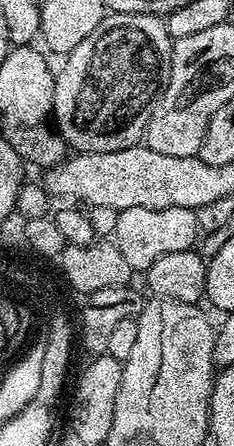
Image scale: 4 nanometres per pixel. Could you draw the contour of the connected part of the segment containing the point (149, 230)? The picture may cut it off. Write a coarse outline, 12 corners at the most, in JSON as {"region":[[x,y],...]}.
{"region":[[126,209],[114,242],[133,272],[197,246],[196,212]]}

